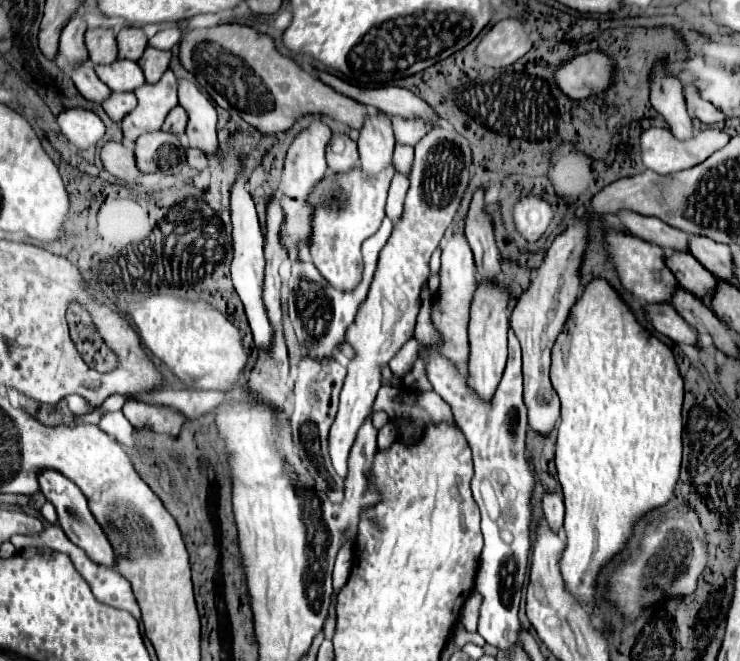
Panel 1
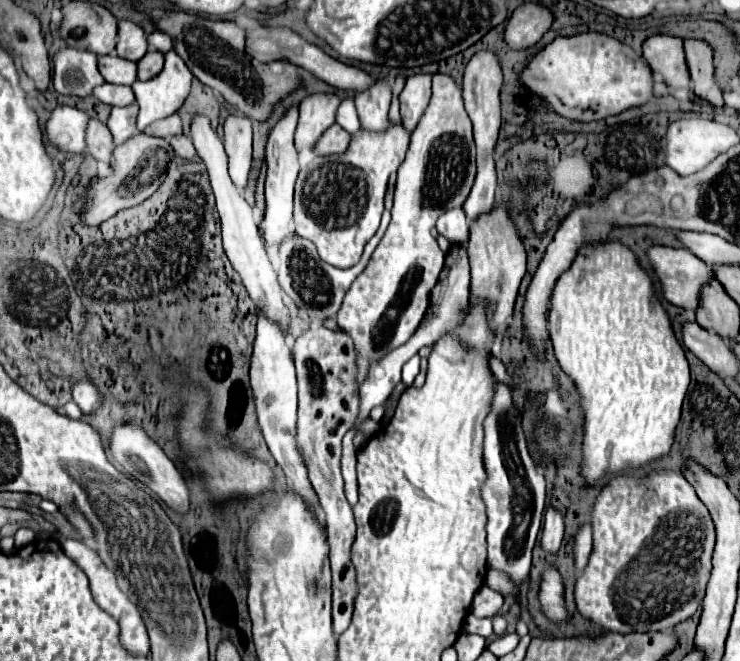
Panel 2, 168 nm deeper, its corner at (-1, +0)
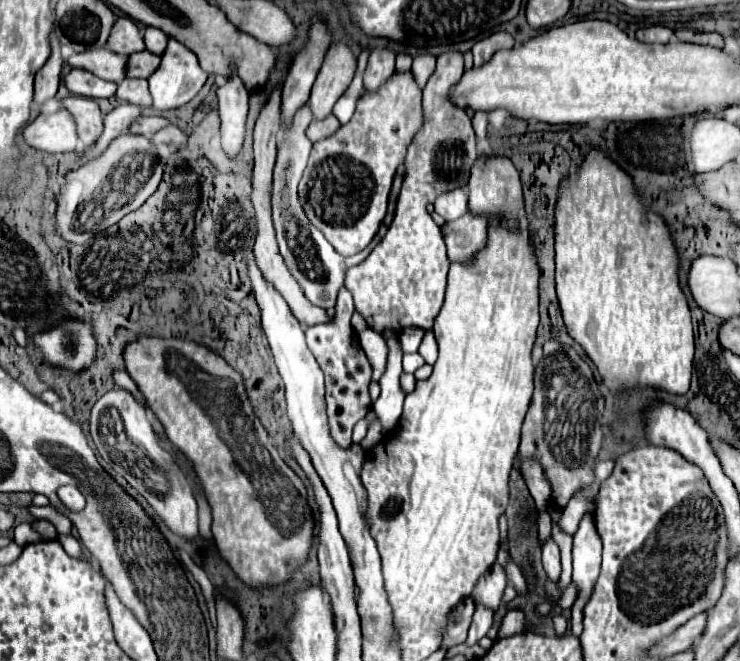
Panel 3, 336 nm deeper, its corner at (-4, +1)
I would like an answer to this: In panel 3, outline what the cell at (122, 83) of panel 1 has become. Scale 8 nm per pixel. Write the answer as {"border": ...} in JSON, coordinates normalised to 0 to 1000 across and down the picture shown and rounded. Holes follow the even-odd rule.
{"border":[[[131,73],[131,76],[120,76],[120,79],[93,85],[91,97],[96,103],[120,106],[123,112],[134,115],[136,121],[164,124],[169,118],[172,88],[164,85],[164,82],[153,82],[150,76],[142,76],[142,73]]]}

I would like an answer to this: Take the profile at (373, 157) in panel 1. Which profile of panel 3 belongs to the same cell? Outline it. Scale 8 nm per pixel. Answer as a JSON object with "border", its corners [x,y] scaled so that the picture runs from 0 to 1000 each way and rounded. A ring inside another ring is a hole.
{"border":[[[507,73],[499,82],[496,106],[491,115],[491,127],[499,136],[512,133],[528,112],[534,109],[534,76],[531,73]]]}

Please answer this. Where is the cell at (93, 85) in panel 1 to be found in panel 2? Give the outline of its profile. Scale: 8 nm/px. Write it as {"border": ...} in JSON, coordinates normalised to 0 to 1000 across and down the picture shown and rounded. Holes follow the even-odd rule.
{"border":[[[141,126],[141,129],[132,129],[127,132],[124,144],[143,156],[143,159],[173,159],[181,153],[181,141],[176,132],[165,132],[165,129],[149,129],[149,126]]]}

